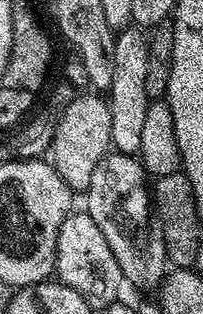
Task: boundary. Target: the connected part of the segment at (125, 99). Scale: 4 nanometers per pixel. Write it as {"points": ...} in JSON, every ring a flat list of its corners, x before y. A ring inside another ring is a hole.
{"points":[[128,26,115,37,113,82,109,93,111,106,111,148,135,156,141,146,141,129,149,103,145,94,145,70,149,70,147,36,138,27]]}

